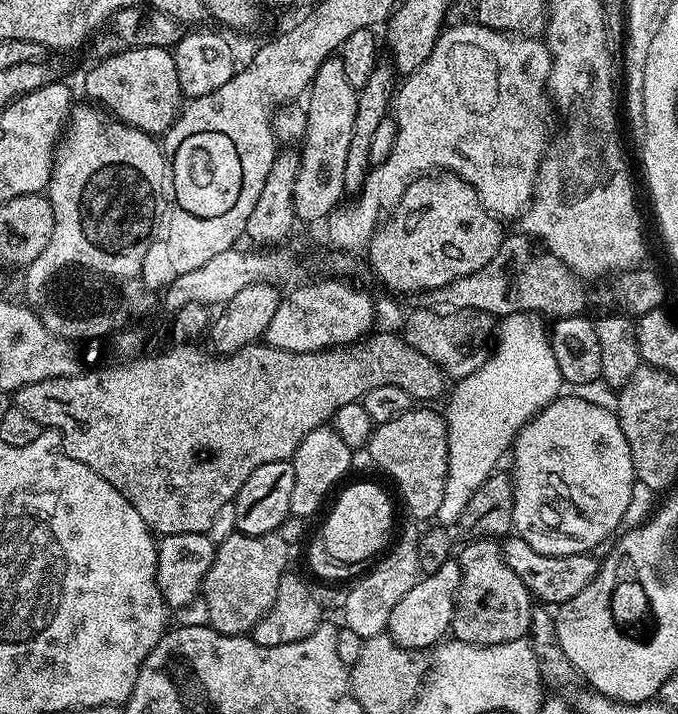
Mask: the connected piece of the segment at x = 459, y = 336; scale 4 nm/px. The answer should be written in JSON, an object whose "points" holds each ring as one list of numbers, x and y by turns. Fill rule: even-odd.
{"points":[[413,307,404,317,402,335,414,350,426,354,453,381,474,374,488,360,498,324,493,316,478,310,437,310]]}

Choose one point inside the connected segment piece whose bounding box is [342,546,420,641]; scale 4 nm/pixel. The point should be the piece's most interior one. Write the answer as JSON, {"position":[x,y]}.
{"position":[367,606]}

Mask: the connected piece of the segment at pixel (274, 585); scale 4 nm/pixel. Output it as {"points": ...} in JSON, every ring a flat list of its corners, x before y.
{"points":[[232,530,224,541,216,544,214,562,204,579,202,599,206,602,208,624,227,636,243,636,251,633,252,628,274,606,274,598,278,594,278,582,284,573,289,571,288,552,290,545,282,542,279,531,261,536,250,536]]}

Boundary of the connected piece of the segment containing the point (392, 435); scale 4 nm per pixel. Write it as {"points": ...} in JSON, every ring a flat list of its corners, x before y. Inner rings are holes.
{"points":[[413,406,407,412,398,414,391,422,382,422,372,429,372,437,368,439,366,453,400,487,404,495,404,504,408,512,416,520,432,520,438,514,438,506,442,506,442,493,446,491,448,481,448,426,443,415,431,412,428,406]]}

